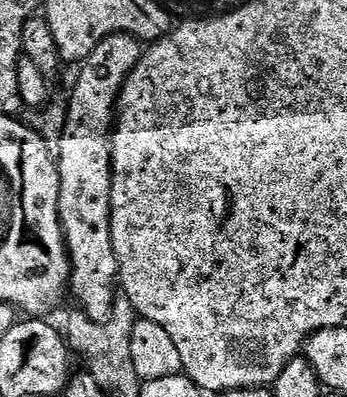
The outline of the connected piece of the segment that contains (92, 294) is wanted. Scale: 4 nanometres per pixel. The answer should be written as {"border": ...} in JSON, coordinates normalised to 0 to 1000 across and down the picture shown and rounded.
{"border":[[[308,88],[259,134],[228,171],[231,191],[207,219],[207,242],[190,252],[193,290],[187,295],[184,332],[176,340],[176,365],[167,383],[167,418],[173,426],[173,494],[167,526],[173,529],[173,564],[184,579],[184,610],[196,615],[196,657],[207,668],[202,695],[202,743],[233,763],[239,791],[268,816],[294,816],[320,796],[340,746],[340,705],[346,670],[340,647],[329,637],[323,605],[323,335],[329,302],[340,287],[340,252],[346,227],[375,194],[375,184],[398,164],[409,136],[409,108],[380,88]]]}

